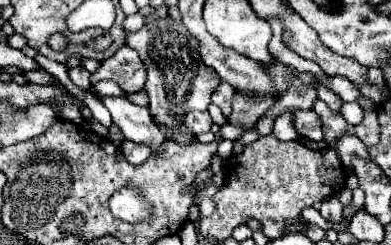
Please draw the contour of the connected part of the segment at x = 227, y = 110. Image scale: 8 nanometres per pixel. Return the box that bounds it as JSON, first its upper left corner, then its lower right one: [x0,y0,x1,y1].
[211,82,235,118]

